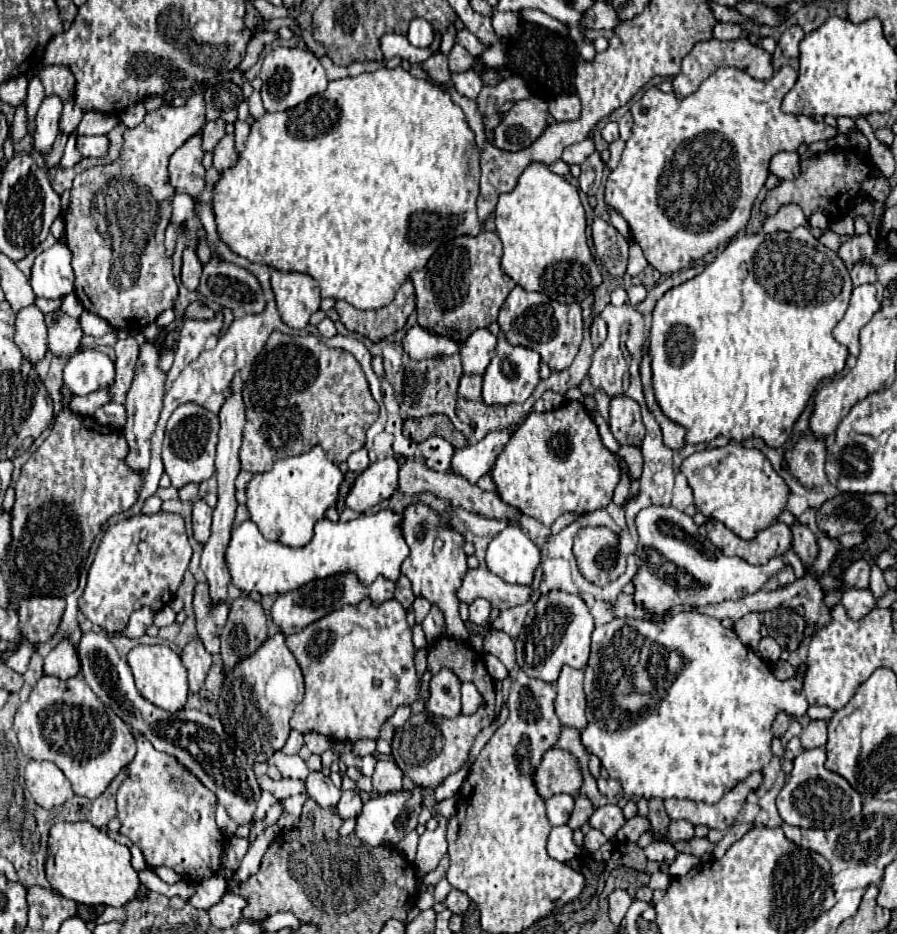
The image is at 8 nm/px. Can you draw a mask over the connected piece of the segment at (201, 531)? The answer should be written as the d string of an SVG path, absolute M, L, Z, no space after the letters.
M196 499L194 511L192 511L194 539L200 543L206 543L210 537L210 525L212 525L212 509L206 505L204 499Z

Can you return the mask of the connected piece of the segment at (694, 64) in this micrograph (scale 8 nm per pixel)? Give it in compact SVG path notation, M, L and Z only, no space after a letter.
M710 39L710 41L702 41L702 43L696 43L694 49L684 57L682 61L682 69L680 73L672 79L672 87L674 87L674 93L676 97L684 99L686 95L694 93L698 89L698 85L710 75L714 73L718 67L738 67L742 71L746 71L750 77L754 79L770 79L774 69L770 65L770 55L758 47L758 45L752 45L748 39L736 39L736 41L718 41L718 39Z

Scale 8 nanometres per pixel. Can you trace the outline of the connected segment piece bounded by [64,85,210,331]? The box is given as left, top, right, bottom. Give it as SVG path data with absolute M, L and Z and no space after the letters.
M204 85L198 93L186 99L182 107L166 107L148 113L144 121L124 131L124 143L120 157L108 165L98 165L82 171L74 177L70 189L70 205L64 213L66 245L72 251L74 269L74 293L86 311L106 319L114 329L144 329L154 323L156 317L174 307L178 299L178 285L172 275L172 261L166 255L164 231L170 223L174 189L168 181L168 161L172 153L184 145L186 139L196 135L206 123L204 93L210 85Z

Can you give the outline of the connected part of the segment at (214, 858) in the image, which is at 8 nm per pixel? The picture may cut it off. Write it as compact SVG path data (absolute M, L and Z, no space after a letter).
M142 737L136 739L136 745L138 753L128 765L130 775L118 791L120 833L140 847L150 869L170 867L194 883L212 877L224 855L224 835L214 821L216 795Z

